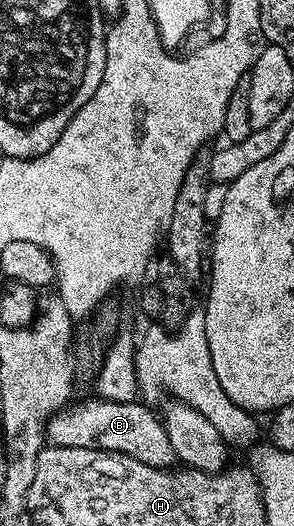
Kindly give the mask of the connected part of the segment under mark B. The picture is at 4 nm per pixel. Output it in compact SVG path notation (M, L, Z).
M91 400L84 401L81 405L73 404L71 407L65 407L49 417L46 437L52 445L79 449L105 449L108 453L130 455L138 459L138 463L146 463L155 469L167 469L176 461L174 447L170 447L170 439L166 436L164 424L158 413L152 410L155 408L139 400L130 403Z

